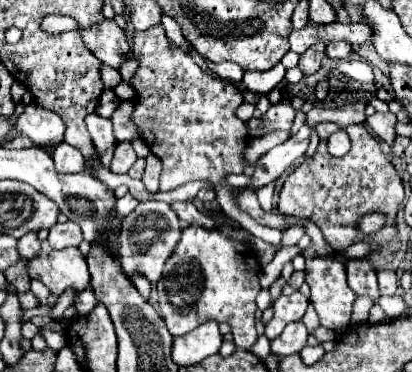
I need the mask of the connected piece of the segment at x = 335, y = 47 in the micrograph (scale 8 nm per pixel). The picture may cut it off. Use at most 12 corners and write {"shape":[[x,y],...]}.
{"shape":[[347,41],[327,43],[329,59],[345,59],[353,47]]}

